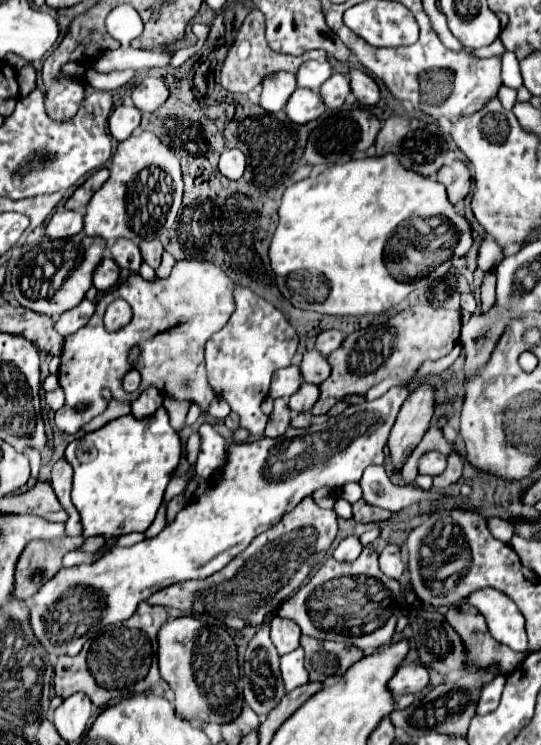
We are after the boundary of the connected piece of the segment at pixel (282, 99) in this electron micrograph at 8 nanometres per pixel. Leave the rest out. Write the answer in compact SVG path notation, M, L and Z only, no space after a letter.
M278 71L268 75L262 81L262 99L260 105L266 111L282 111L286 107L286 99L290 99L290 95L296 91L296 73L286 73L286 71Z

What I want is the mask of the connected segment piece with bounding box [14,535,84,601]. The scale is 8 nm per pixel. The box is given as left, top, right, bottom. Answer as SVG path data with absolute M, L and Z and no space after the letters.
M82 535L74 539L64 537L58 541L30 541L16 563L14 599L30 599L38 591L40 583L50 581L58 573L62 567L62 557L68 551L78 549L82 543Z

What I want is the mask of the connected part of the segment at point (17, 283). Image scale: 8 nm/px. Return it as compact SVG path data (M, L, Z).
M82 233L70 239L46 239L34 245L12 271L12 291L16 301L36 313L60 317L64 311L76 307L92 287L92 273L104 259L104 249L104 239Z

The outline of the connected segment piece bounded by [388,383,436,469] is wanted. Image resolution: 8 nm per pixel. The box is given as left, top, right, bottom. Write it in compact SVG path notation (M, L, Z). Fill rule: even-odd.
M420 383L410 391L406 403L402 405L398 419L392 427L388 447L396 469L402 469L412 449L420 443L422 435L430 427L436 407L436 387L430 383Z

